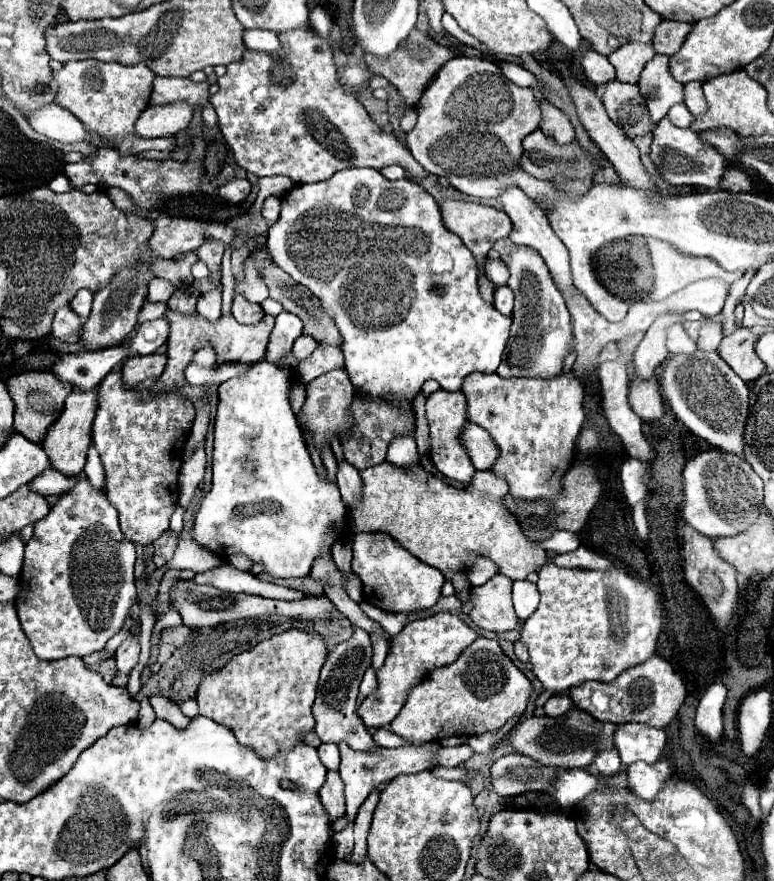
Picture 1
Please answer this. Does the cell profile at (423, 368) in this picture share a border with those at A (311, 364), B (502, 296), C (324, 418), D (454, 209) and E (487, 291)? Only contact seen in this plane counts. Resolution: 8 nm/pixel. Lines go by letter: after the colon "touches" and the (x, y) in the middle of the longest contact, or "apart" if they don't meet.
A: touches (343, 355)
B: touches (499, 311)
C: touches (350, 380)
D: touches (459, 238)
E: touches (481, 295)

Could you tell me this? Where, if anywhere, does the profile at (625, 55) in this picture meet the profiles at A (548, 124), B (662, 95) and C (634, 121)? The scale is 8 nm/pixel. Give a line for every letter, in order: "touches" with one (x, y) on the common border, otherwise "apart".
A: apart
B: touches (643, 67)
C: touches (625, 82)

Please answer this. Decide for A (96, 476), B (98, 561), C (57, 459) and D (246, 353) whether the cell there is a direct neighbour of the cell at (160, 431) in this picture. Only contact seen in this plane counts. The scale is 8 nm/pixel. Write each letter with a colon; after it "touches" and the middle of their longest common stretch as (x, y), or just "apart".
A: touches (101, 464)
B: touches (118, 518)
C: touches (95, 415)
D: touches (164, 392)

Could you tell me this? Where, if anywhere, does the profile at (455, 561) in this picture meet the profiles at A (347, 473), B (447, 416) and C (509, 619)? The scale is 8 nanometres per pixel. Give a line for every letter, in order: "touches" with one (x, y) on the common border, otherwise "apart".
A: touches (361, 491)
B: touches (472, 478)
C: touches (506, 576)

